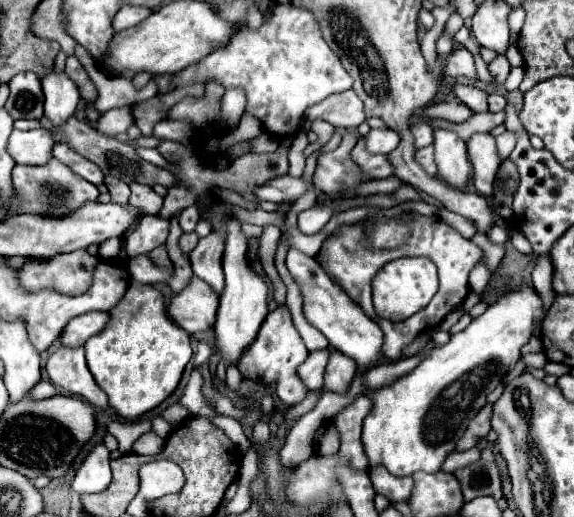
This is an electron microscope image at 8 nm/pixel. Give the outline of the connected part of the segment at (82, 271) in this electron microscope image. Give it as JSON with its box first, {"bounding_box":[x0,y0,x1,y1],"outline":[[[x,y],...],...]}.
{"bounding_box":[18,250,98,294],"outline":[[[88,250],[56,254],[48,260],[26,262],[18,268],[18,282],[26,292],[56,290],[60,294],[84,294],[92,284],[92,270],[98,256]]]}

